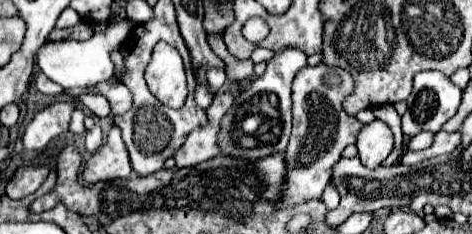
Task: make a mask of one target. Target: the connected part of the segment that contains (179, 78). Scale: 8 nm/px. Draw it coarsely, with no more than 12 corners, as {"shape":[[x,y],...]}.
{"shape":[[159,41],[146,83],[168,107],[182,107],[186,75],[180,53]]}

